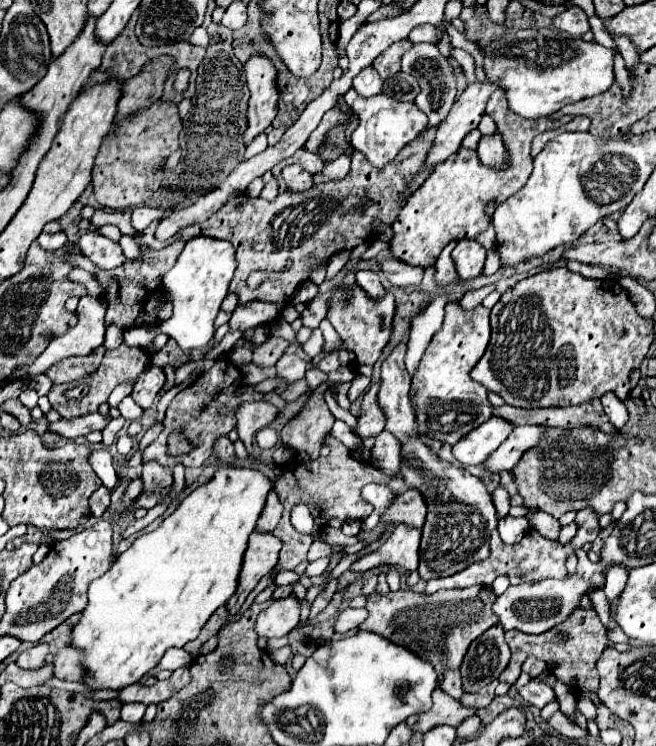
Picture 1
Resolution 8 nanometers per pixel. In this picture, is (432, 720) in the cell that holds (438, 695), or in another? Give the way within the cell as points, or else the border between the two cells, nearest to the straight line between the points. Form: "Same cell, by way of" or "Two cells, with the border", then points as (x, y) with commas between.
Same cell, by way of (443, 710)

